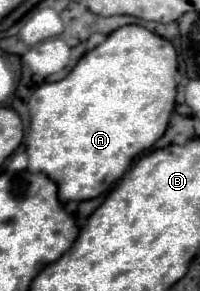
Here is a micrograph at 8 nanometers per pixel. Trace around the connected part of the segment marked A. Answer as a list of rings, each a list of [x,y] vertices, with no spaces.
[[[125,25],[113,31],[101,45],[87,51],[65,79],[45,83],[31,95],[31,127],[25,137],[25,149],[29,155],[27,169],[31,173],[41,171],[53,179],[59,187],[61,203],[85,201],[109,191],[109,187],[129,169],[131,161],[165,135],[169,117],[175,109],[175,73],[177,53],[167,39],[141,25]]]

